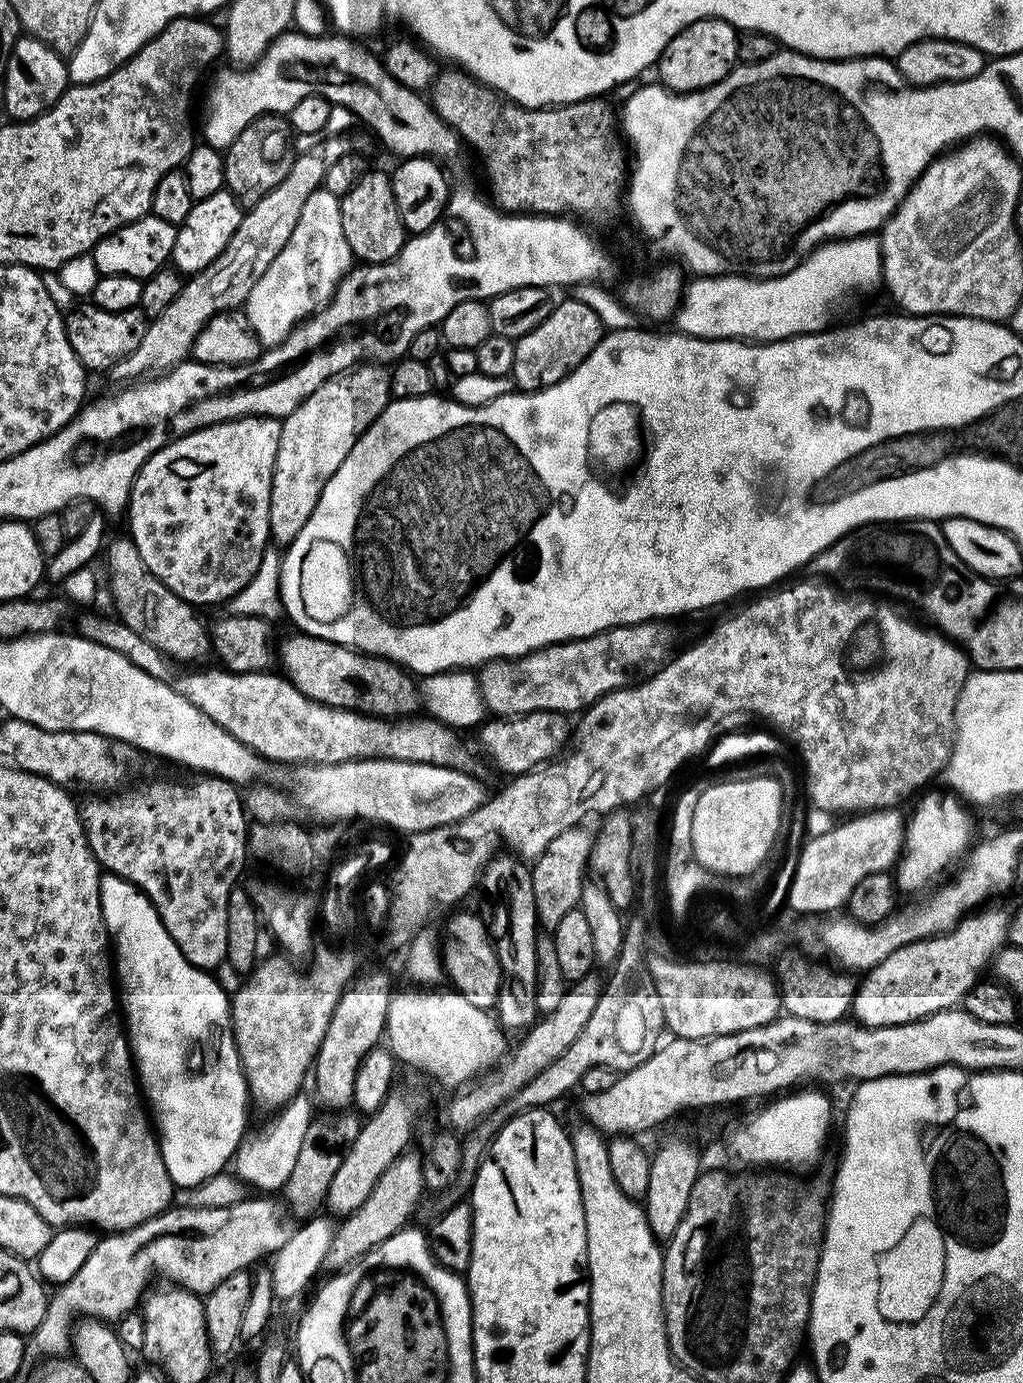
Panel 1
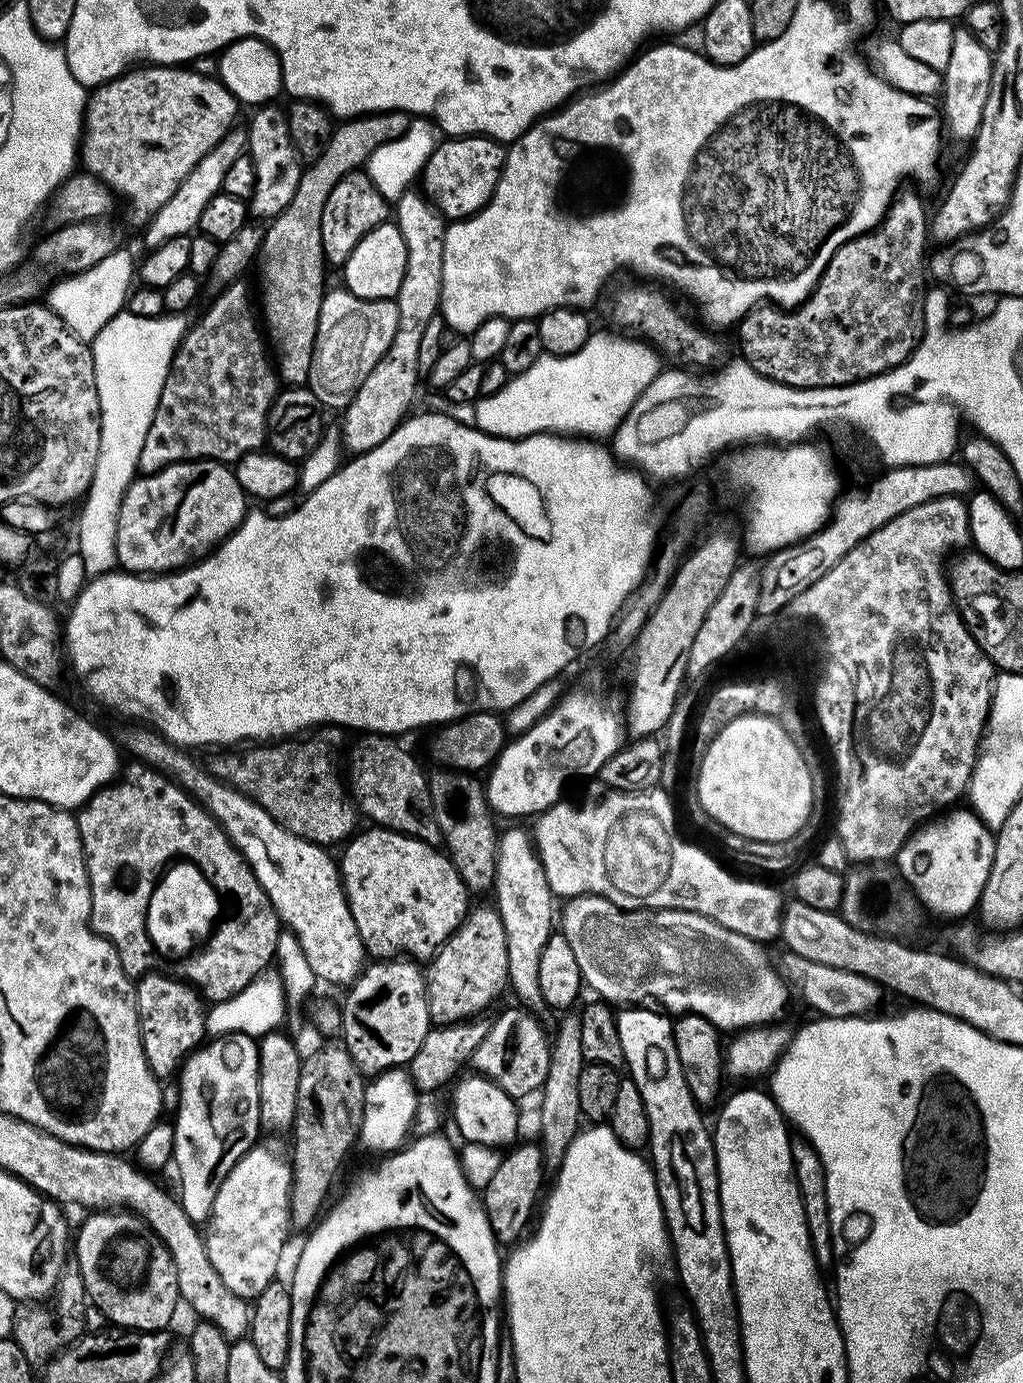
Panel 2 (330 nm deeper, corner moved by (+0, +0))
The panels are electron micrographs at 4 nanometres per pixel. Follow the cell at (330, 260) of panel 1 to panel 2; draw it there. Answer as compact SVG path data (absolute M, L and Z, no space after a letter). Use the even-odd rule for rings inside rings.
M341 286L325 291L312 351L312 375L321 393L351 397L390 350L398 330L398 306L392 298L365 298Z

